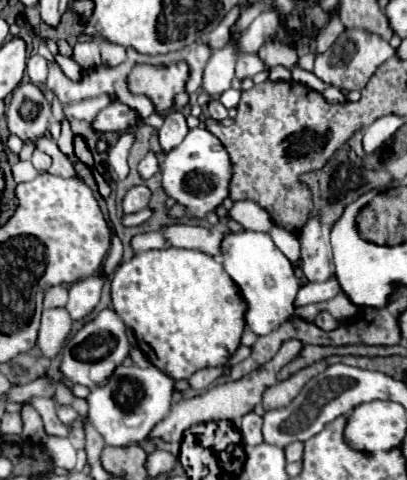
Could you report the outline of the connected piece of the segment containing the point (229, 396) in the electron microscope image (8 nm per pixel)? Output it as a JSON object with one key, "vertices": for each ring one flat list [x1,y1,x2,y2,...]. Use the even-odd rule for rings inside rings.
{"vertices":[[289,340,289,342,285,342,285,346,281,346,281,350,275,354,273,360,269,360,265,366,259,366,257,370,253,370,253,374,247,374,241,380,231,380,231,382,225,382,225,384,217,384,217,386,205,390,199,396,193,396,193,398,187,398,187,400,181,400,177,404,173,404,169,416,153,428,151,436,163,436,169,442,179,442,183,438,185,430,189,430,191,426,195,426,199,422,209,422,209,420,231,420,231,422,235,422,235,420,243,418,245,414,249,414,255,408,255,404,261,402,263,392,277,382,277,372,281,370,281,366,291,362,301,352,301,348,303,348,301,342]]}

